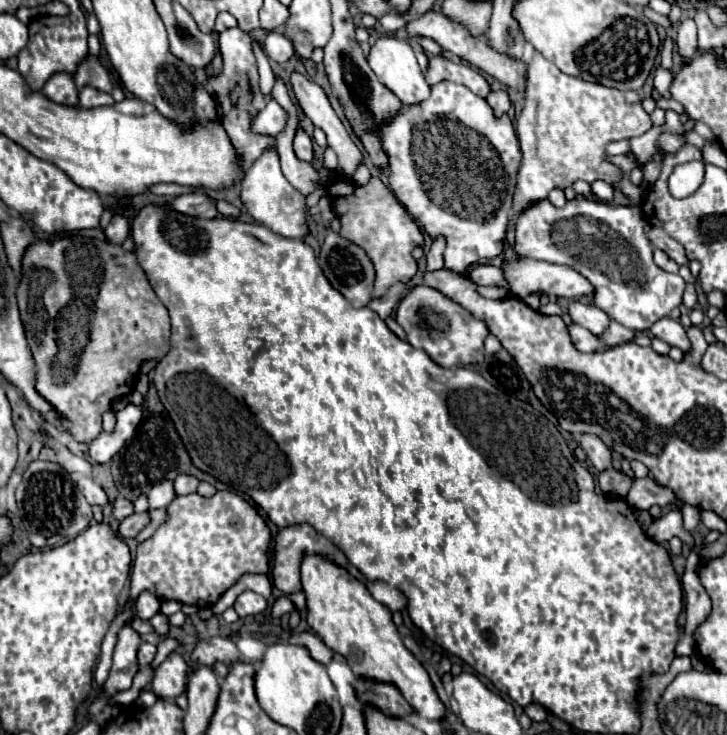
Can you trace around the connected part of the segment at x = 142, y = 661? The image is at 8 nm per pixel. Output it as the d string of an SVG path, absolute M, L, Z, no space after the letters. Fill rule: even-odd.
M142 643L140 649L138 649L138 665L140 665L140 669L146 667L148 663L152 663L154 655L156 655L156 647L150 645L150 643Z

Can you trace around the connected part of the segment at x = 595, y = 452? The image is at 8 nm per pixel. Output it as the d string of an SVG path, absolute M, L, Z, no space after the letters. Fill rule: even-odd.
M580 435L580 445L598 471L612 469L612 453L596 435Z

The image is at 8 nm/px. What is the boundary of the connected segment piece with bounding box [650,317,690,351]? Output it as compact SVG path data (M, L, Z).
M670 317L658 319L658 321L650 327L650 333L652 333L654 337L670 343L672 347L676 345L676 347L680 347L682 351L688 351L688 349L690 349L690 341L688 341L688 337L686 337L686 329L684 329L678 321L674 321L674 319L670 319Z

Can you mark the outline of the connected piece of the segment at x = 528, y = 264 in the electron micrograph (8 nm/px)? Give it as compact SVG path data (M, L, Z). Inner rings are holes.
M518 259L504 261L502 271L510 283L510 291L518 297L542 291L556 297L590 297L592 285L576 271L564 265Z

